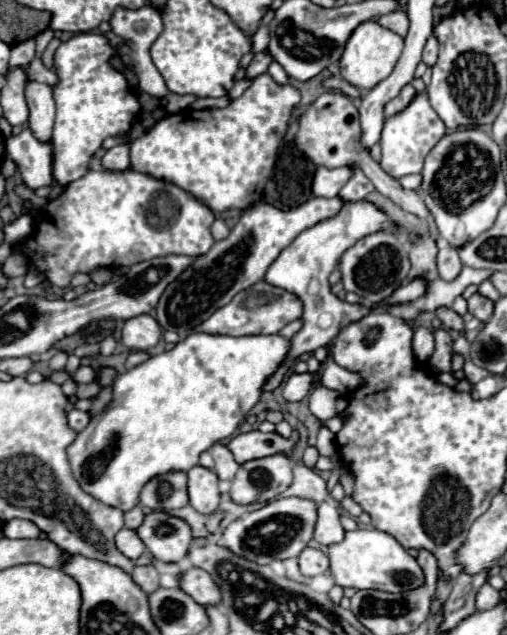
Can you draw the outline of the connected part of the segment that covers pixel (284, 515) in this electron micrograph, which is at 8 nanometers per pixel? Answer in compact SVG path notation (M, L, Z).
M279 498L265 504L261 510L249 512L245 518L231 522L225 534L221 536L219 544L257 564L295 558L313 538L315 520L317 520L317 502L305 498Z

